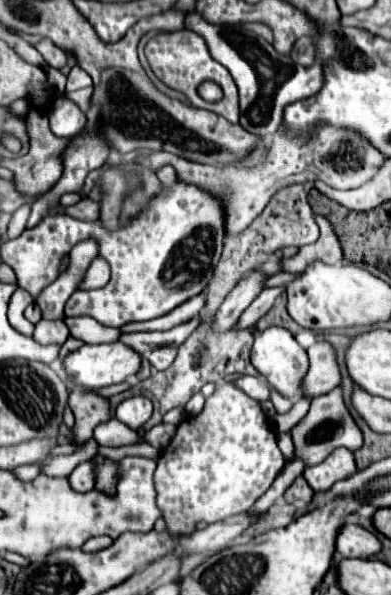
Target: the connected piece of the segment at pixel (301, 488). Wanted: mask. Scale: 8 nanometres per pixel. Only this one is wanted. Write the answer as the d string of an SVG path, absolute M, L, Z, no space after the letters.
M299 475L293 483L291 483L291 487L285 491L285 501L287 503L295 503L295 501L303 501L303 503L311 503L311 499L313 499L313 489L307 485L307 481Z

